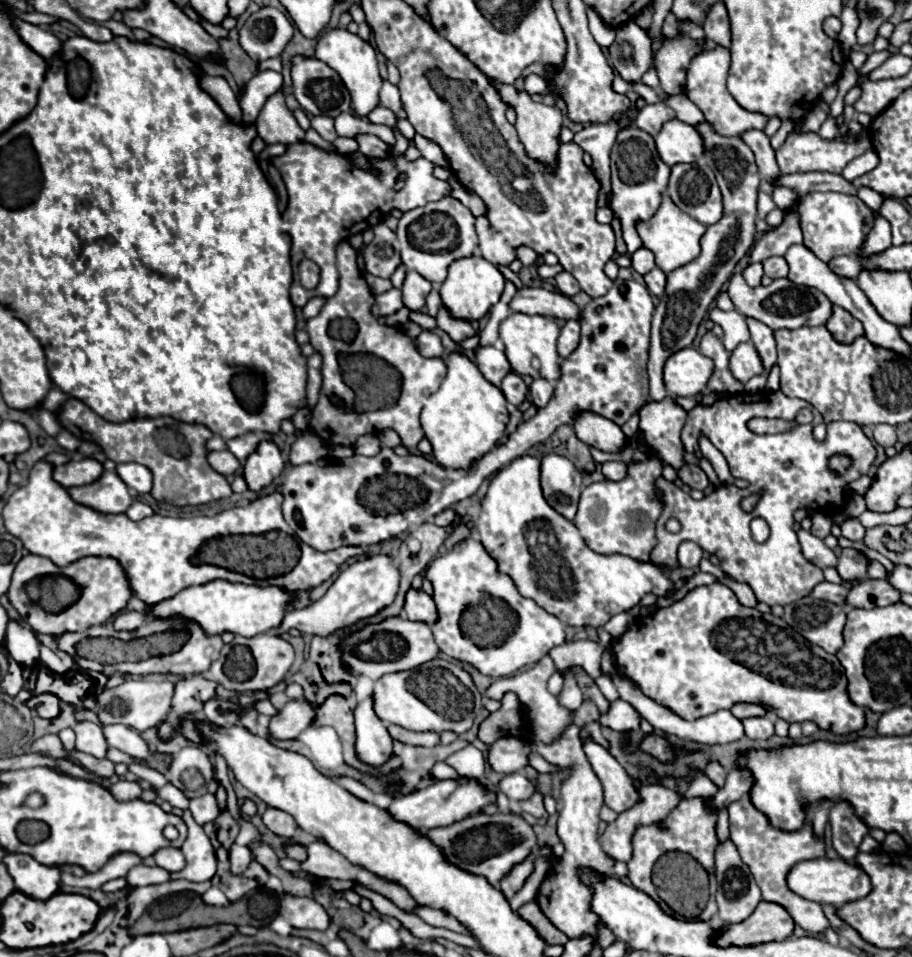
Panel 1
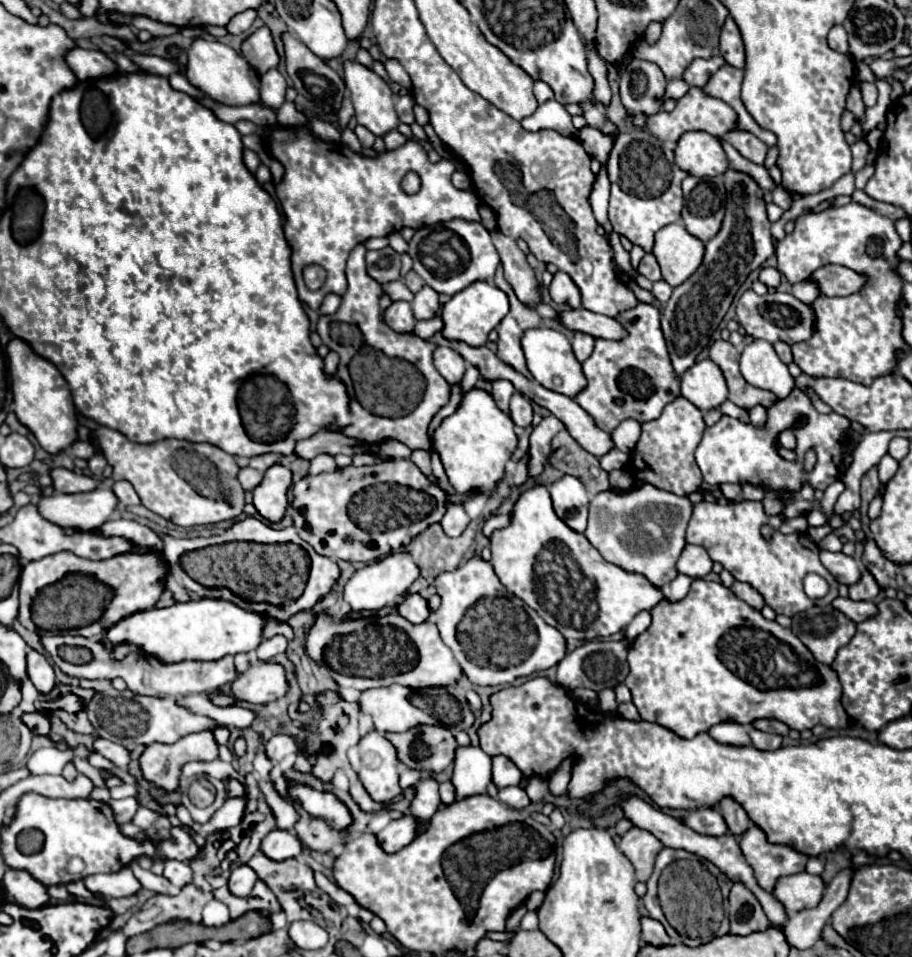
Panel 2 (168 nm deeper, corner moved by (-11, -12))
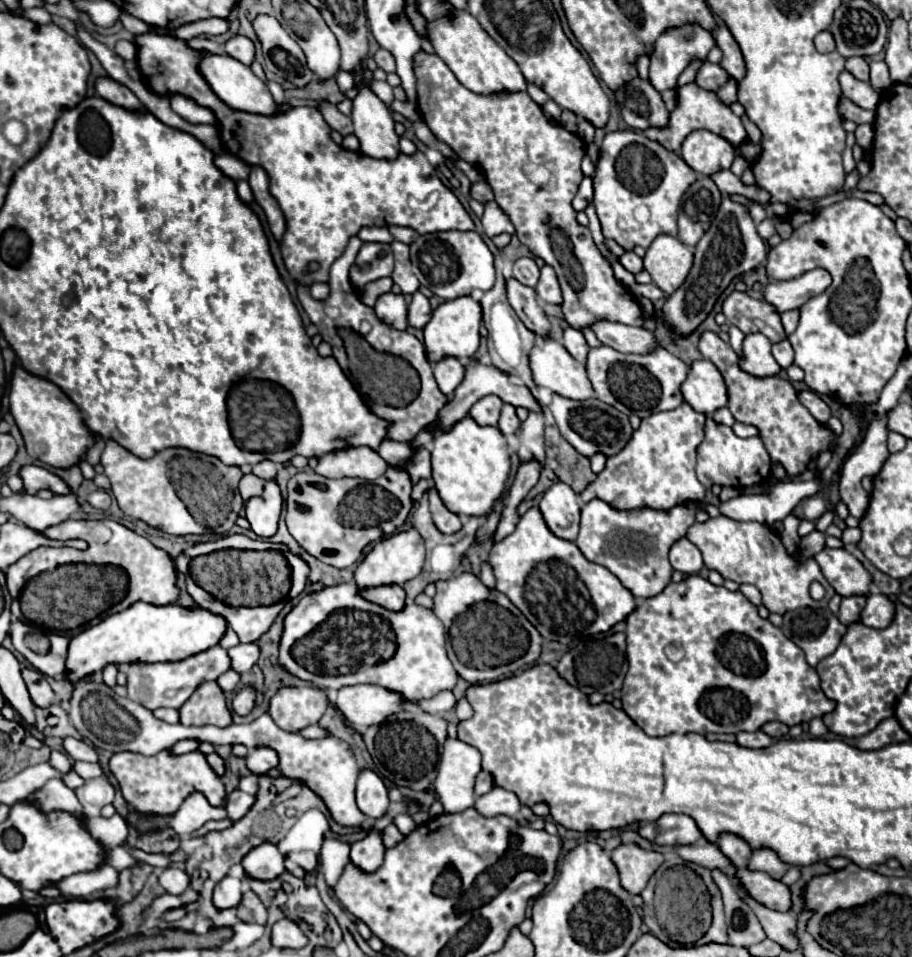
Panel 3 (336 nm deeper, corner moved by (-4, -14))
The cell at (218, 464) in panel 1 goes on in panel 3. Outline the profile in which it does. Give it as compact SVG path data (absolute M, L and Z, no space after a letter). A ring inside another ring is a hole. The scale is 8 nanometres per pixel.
M246 474L242 476L240 480L240 494L244 500L250 500L254 496L260 496L262 494L262 488L264 488L264 480L254 476L254 474Z

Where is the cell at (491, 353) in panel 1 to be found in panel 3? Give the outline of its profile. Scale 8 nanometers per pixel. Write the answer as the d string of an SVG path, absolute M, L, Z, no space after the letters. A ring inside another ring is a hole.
M494 394L480 398L472 408L470 408L470 416L482 424L482 426L496 426L498 418L500 418L500 408L502 408L502 400Z

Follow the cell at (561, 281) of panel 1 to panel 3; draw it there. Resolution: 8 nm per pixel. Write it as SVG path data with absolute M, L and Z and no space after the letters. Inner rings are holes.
M544 266L540 270L540 280L536 284L536 294L548 302L548 304L560 304L562 302L562 290L558 284L558 278L550 266Z

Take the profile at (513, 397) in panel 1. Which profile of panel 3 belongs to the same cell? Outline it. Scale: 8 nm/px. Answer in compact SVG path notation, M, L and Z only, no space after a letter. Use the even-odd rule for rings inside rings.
M504 404L502 408L502 416L500 416L500 422L498 422L498 428L502 430L502 434L514 434L518 432L520 428L520 420L516 416L516 408L512 404Z

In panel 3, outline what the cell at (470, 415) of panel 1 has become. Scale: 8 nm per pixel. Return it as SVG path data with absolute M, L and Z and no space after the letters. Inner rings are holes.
M466 414L452 428L442 430L432 442L432 480L446 508L454 514L484 516L502 496L510 472L510 456L504 434L496 426L480 426Z

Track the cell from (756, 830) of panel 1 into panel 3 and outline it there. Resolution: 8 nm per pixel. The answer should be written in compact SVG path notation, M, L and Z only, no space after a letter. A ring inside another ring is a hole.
M768 848L752 850L752 858L748 860L748 870L762 870L778 880L788 872L788 868L790 866L786 862L780 862L778 854L774 850L768 850Z

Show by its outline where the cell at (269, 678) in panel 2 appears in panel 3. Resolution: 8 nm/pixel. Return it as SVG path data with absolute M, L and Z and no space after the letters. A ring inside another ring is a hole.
M244 684L232 700L232 710L240 716L246 716L254 708L254 702L256 702L256 688L252 684Z

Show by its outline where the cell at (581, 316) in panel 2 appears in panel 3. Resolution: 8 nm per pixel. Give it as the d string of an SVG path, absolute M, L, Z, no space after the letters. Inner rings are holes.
M594 322L592 332L598 336L598 340L604 346L610 346L618 352L632 352L632 354L644 354L656 346L656 338L650 330L624 326L618 322Z

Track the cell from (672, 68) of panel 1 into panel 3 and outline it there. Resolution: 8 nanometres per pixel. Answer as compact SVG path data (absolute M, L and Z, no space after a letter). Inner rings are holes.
M708 60L702 62L698 74L696 74L696 84L704 90L716 90L728 80L728 72L720 64L712 64Z

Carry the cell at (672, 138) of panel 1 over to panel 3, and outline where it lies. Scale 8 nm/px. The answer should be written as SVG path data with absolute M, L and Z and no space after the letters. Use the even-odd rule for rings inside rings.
M694 130L686 136L680 148L680 156L688 166L704 176L712 176L720 170L728 170L734 162L734 148L728 140L708 132Z

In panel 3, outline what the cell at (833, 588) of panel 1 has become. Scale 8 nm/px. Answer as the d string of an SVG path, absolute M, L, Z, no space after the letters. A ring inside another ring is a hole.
M870 594L864 610L860 612L860 622L870 628L884 628L894 616L894 604L884 594Z

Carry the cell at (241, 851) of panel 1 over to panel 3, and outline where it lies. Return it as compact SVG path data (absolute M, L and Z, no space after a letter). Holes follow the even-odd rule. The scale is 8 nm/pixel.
M224 876L216 888L214 888L214 906L224 910L224 908L234 908L242 900L242 884L240 880L232 876Z

